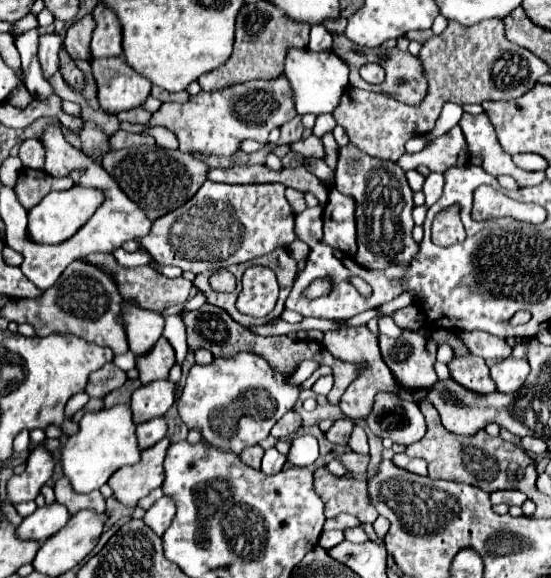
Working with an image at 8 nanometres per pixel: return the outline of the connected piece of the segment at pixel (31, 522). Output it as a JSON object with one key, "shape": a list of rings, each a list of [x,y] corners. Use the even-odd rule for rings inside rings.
{"shape":[[[57,501],[51,505],[43,505],[33,515],[23,519],[23,523],[17,527],[17,535],[21,539],[35,539],[43,543],[45,539],[55,535],[59,529],[63,529],[69,517],[71,515],[67,507]]]}

